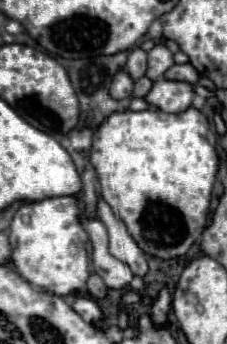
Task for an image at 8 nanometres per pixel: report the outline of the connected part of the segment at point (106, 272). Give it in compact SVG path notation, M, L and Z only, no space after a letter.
M86 219L84 227L90 233L90 241L92 241L94 271L104 279L104 283L110 289L124 289L132 281L134 275L126 263L110 255L106 227L98 219L92 219L92 221Z

